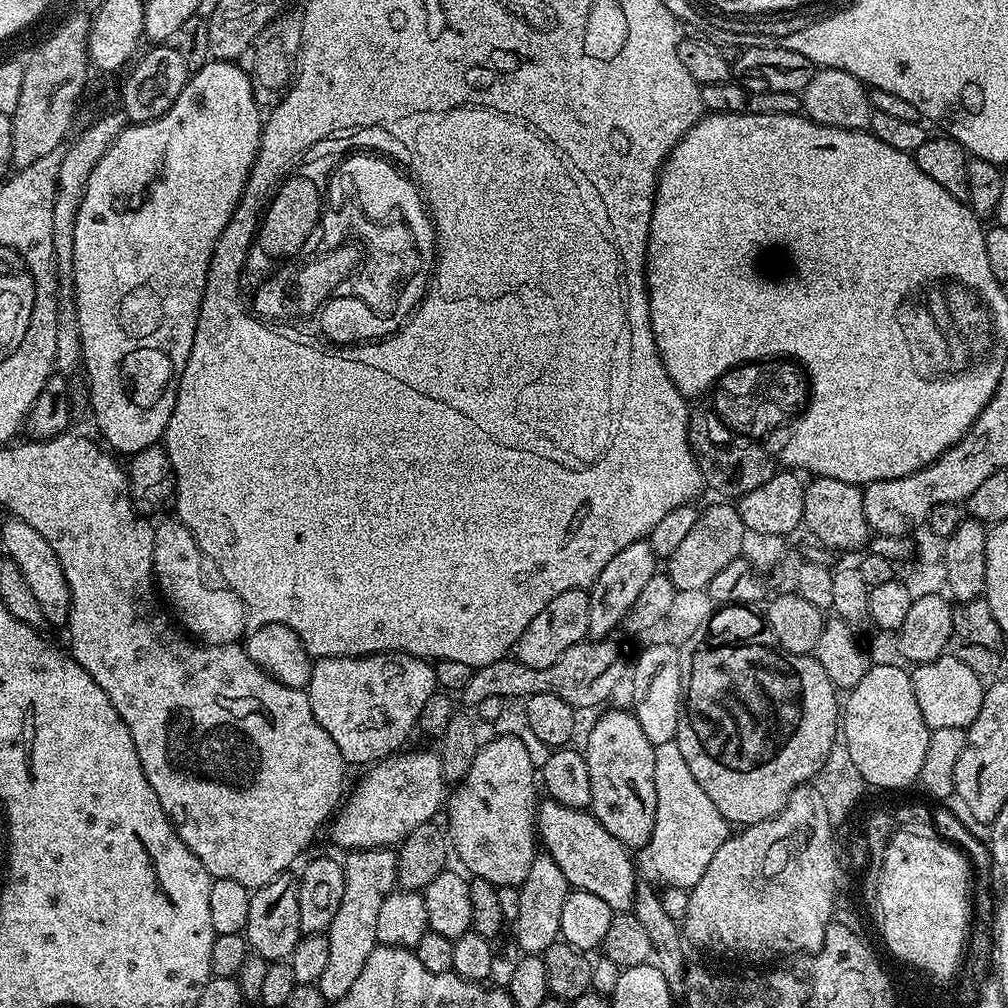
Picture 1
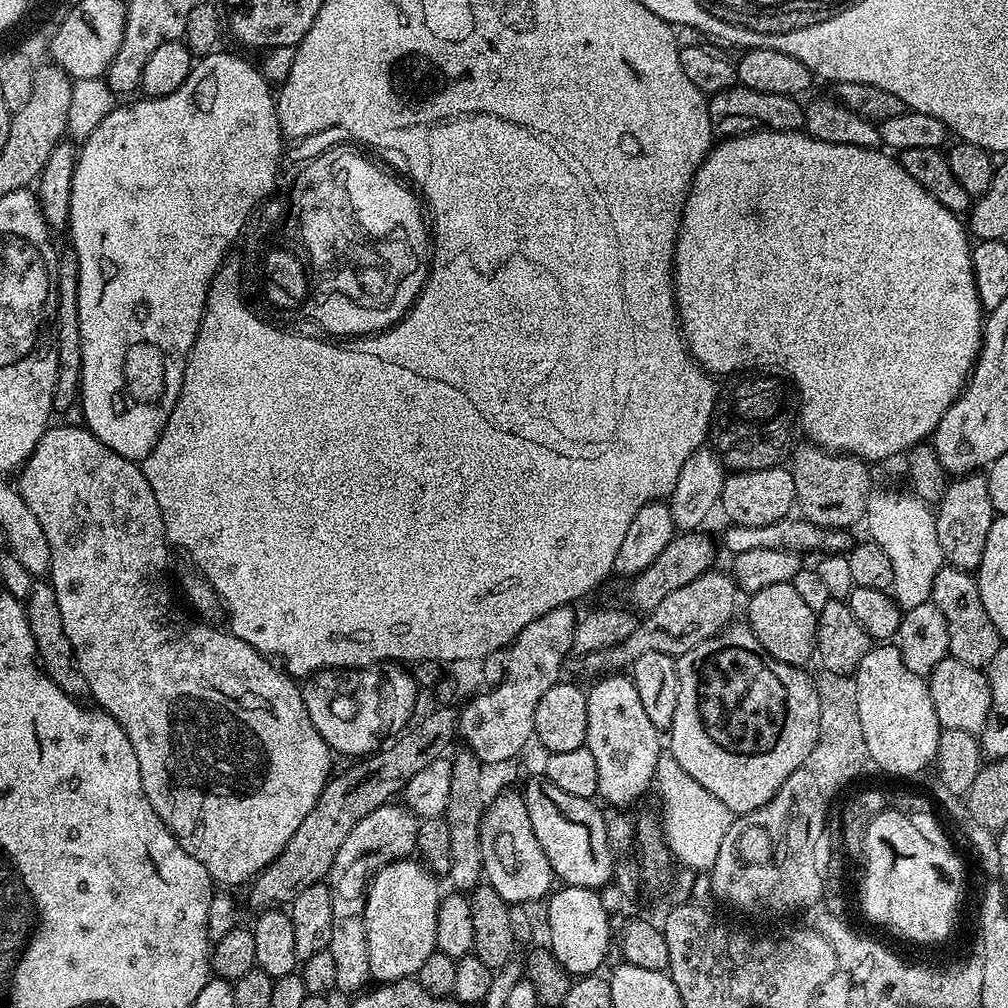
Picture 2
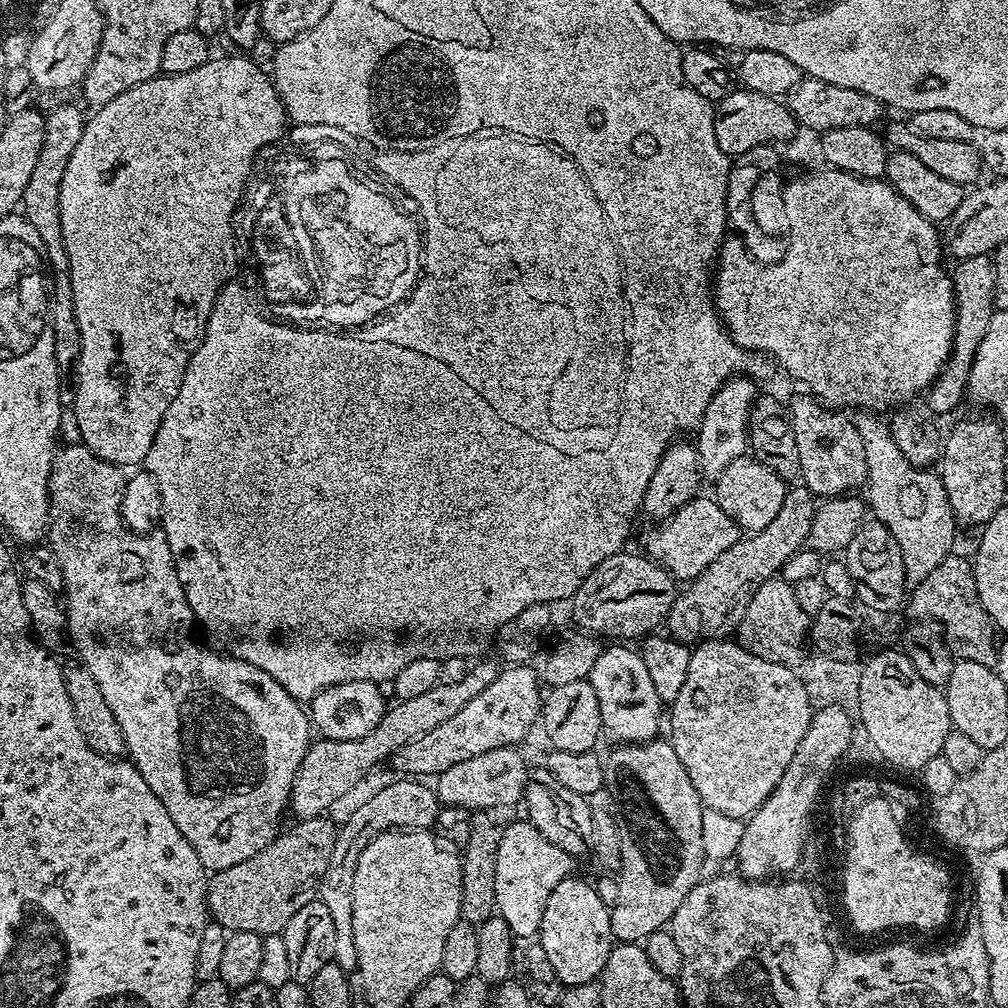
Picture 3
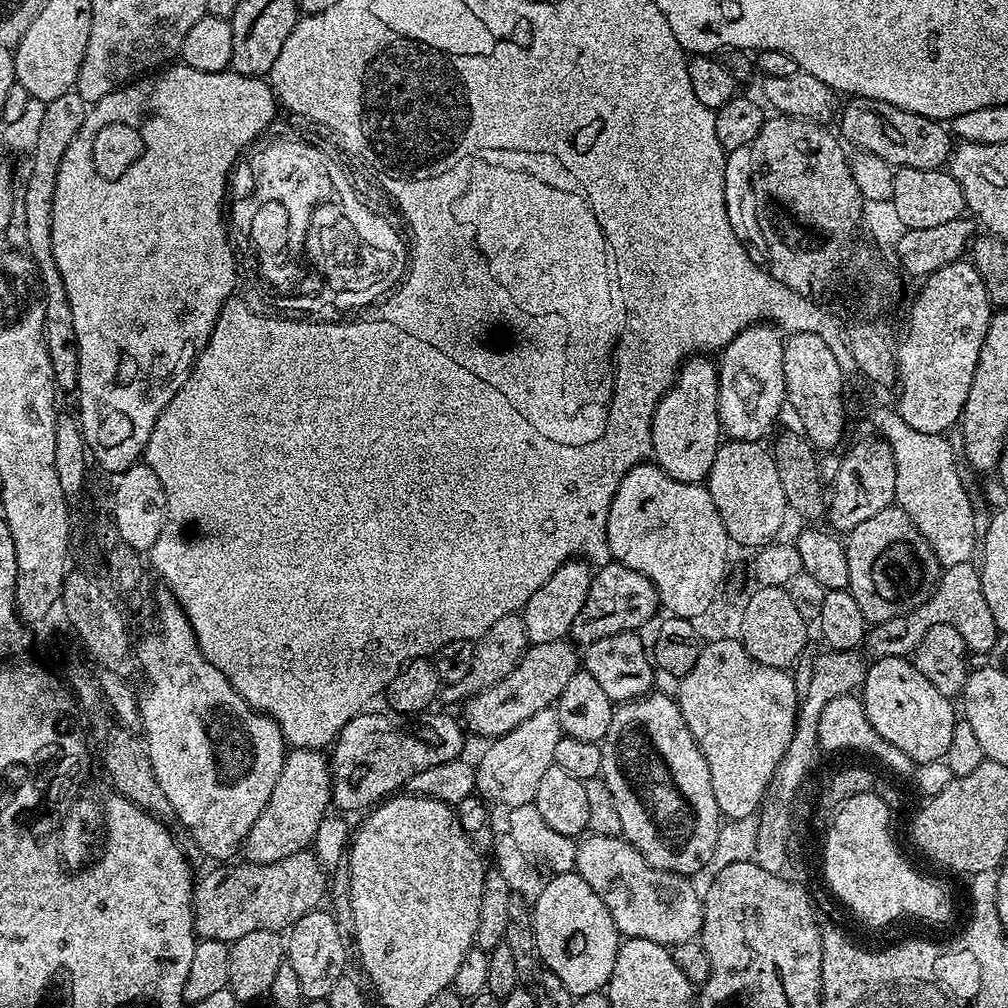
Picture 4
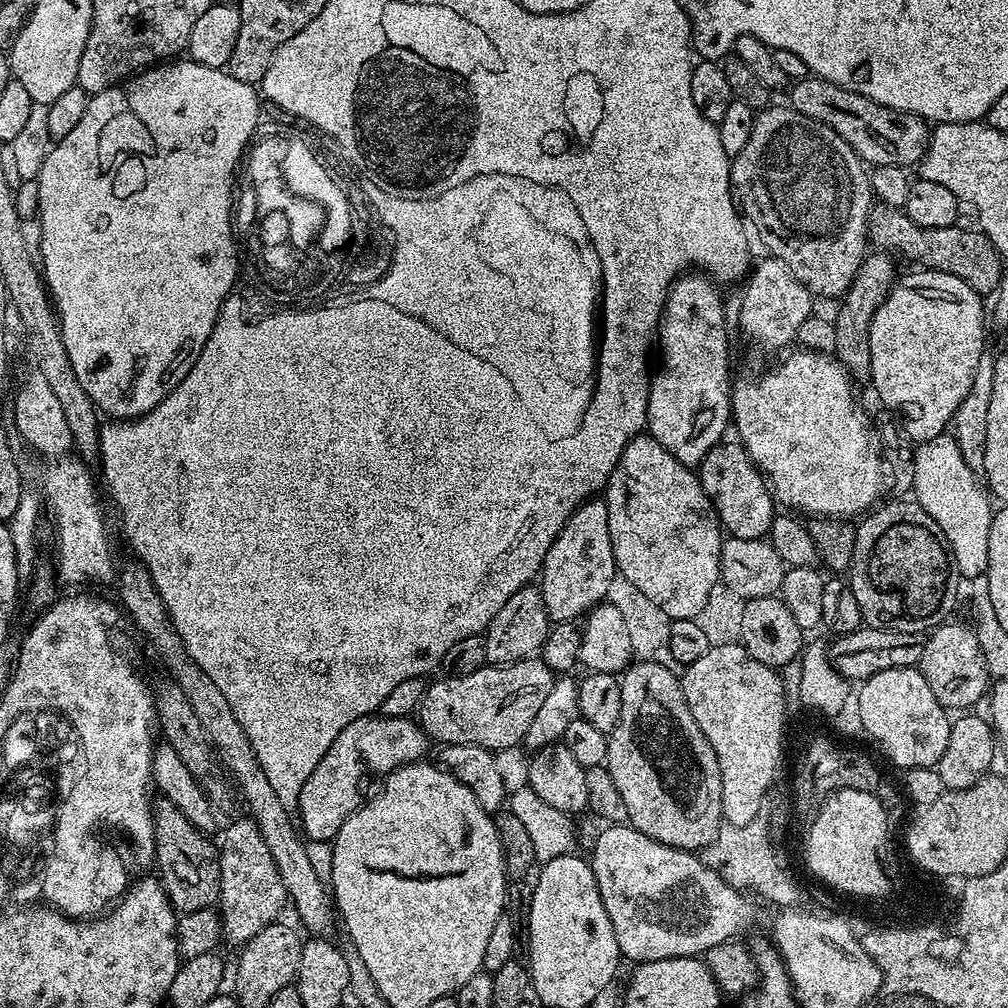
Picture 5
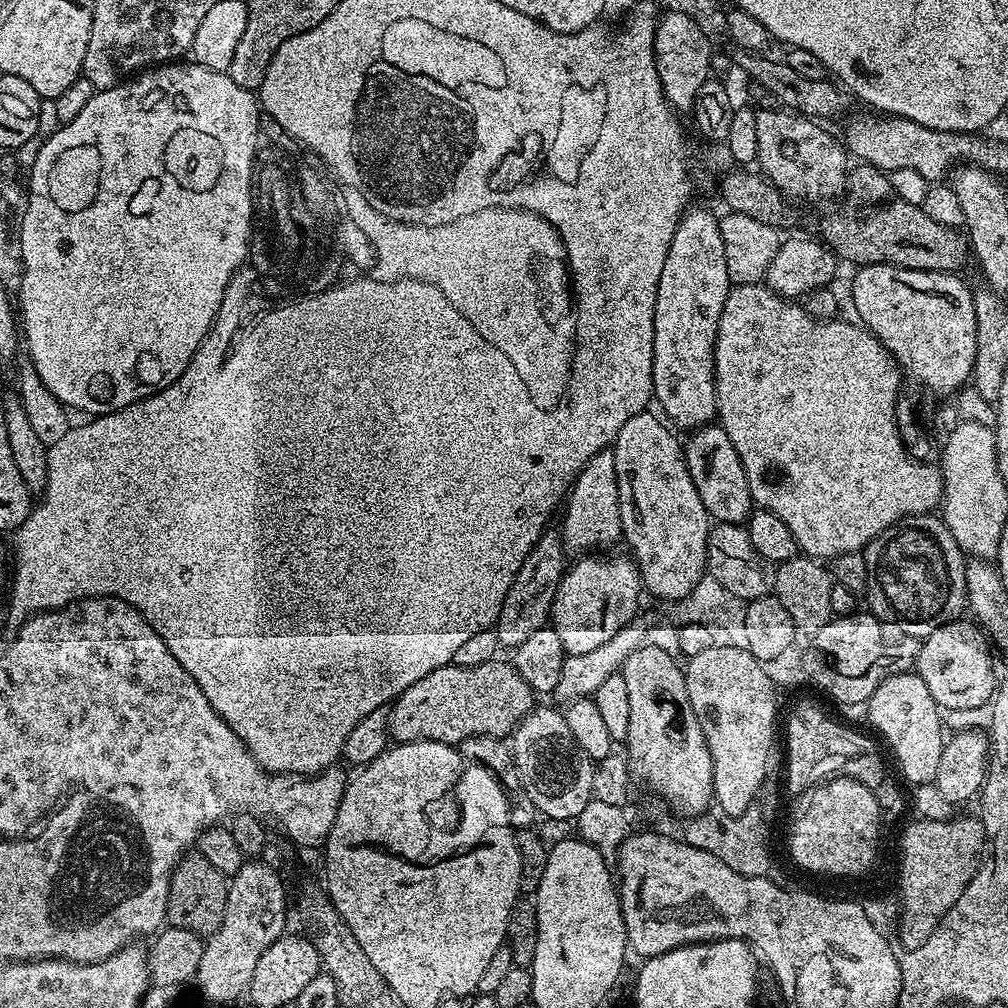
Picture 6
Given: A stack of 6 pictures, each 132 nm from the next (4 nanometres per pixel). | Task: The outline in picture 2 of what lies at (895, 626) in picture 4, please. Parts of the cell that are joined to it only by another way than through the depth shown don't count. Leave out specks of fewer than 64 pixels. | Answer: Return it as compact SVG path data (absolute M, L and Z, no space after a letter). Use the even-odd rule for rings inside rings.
M951 566L940 568L934 578L931 603L936 604L938 610L942 610L942 618L946 618L949 657L966 662L966 666L987 669L1002 641L994 622L990 622L990 614L986 614L986 606L982 606L982 594L975 575Z

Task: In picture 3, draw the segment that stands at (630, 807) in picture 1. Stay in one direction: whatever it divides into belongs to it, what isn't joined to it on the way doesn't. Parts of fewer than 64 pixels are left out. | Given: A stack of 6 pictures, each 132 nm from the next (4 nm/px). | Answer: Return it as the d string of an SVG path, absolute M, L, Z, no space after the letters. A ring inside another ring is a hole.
M620 642L609 645L609 648L607 645L598 654L598 662L594 662L594 670L590 670L587 679L590 686L594 686L594 695L598 698L603 735L607 739L609 736L616 740L612 742L617 745L644 744L648 740L657 739L662 702L658 698L658 692L654 690L650 670L646 670L646 662L642 662L635 647L625 646Z

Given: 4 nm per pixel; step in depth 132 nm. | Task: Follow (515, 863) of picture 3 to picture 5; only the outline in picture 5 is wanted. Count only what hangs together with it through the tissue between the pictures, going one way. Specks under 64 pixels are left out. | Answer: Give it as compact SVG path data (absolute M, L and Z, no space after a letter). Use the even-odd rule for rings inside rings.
M608 824L596 840L596 849L590 855L594 878L610 914L614 934L618 938L618 950L625 961L665 960L675 956L705 954L711 947L739 937L752 924L756 908L747 900L741 889L727 884L695 852L687 852L674 846L666 846L636 828L624 824Z

